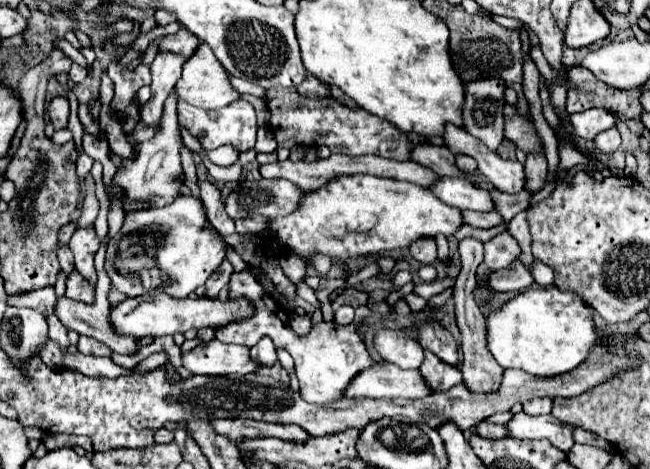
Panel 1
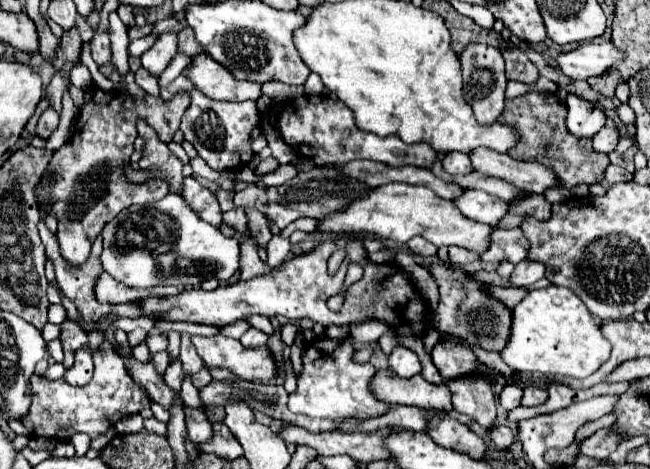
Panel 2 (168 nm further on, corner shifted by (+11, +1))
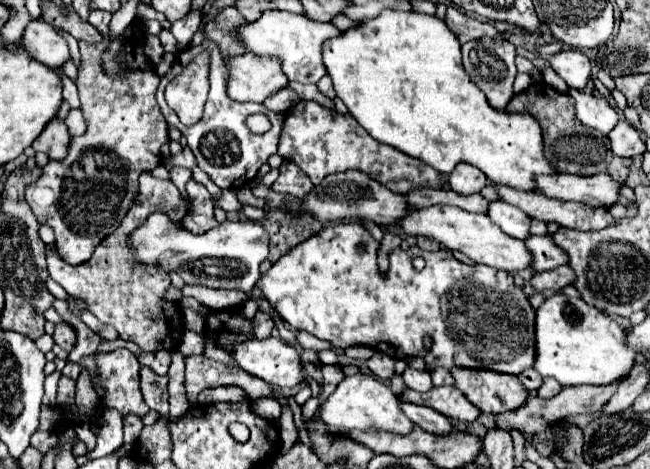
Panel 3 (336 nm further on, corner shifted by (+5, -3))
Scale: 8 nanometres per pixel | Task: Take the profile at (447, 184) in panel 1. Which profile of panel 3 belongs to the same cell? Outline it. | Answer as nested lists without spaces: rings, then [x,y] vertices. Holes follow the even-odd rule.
[[[490,202],[488,208],[488,216],[494,224],[498,224],[508,236],[512,238],[520,238],[526,240],[530,236],[530,216],[526,212],[522,212],[520,208],[508,204],[508,202]]]

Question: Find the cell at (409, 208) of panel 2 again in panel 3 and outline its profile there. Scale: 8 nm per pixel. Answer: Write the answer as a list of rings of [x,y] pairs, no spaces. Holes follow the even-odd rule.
[[[430,206],[422,210],[410,210],[408,216],[400,222],[406,234],[410,236],[430,236],[438,240],[448,250],[460,250],[476,264],[486,264],[496,270],[518,272],[532,266],[532,254],[526,248],[524,240],[510,238],[486,216],[486,214],[472,214],[466,210],[458,210],[456,206]]]

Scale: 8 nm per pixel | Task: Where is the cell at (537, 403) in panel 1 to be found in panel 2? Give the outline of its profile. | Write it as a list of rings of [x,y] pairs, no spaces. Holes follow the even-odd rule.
[[[524,388],[524,396],[522,396],[522,406],[540,406],[544,404],[548,398],[546,390],[540,388]]]

